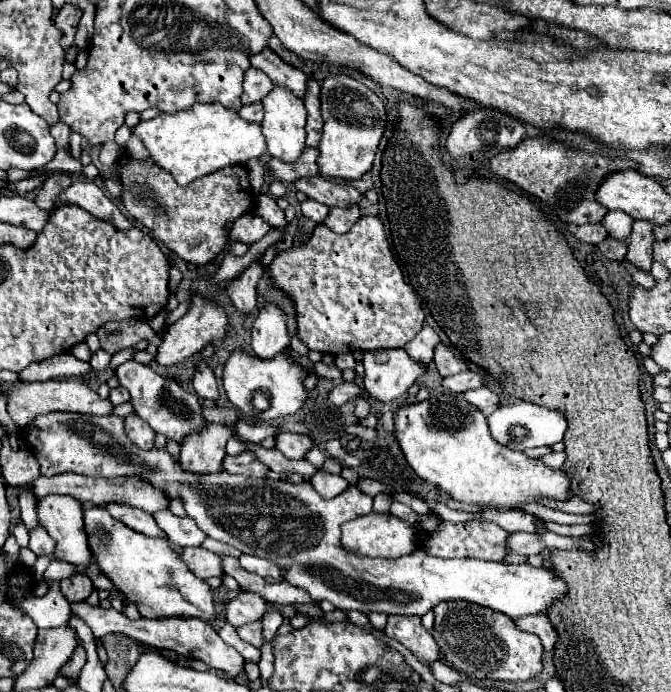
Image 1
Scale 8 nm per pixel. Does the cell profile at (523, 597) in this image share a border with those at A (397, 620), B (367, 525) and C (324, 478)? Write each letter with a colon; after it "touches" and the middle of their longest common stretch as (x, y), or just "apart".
A: touches (404, 613)
B: touches (357, 554)
C: touches (322, 495)

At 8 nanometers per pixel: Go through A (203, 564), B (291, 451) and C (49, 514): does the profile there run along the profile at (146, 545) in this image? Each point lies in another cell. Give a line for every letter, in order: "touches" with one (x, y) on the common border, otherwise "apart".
A: touches (188, 567)
B: apart
C: touches (86, 535)

